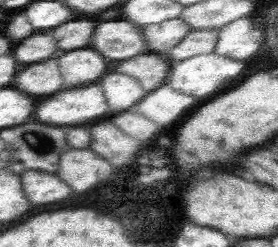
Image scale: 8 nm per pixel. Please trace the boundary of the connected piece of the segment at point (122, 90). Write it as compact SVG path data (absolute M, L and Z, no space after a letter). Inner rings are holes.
M122 73L104 75L100 79L100 88L106 98L107 111L126 111L144 97L144 90L136 79Z

